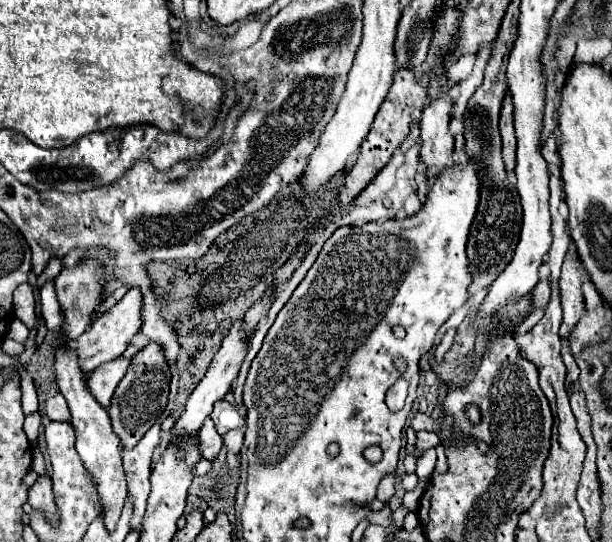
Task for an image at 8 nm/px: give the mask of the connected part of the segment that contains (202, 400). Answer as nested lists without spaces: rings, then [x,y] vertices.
[[[243,321],[233,323],[233,327],[229,329],[229,335],[223,339],[221,349],[219,349],[217,355],[213,357],[209,371],[205,373],[205,377],[201,379],[201,383],[193,389],[193,393],[189,395],[181,417],[175,421],[175,425],[173,425],[173,429],[169,431],[167,439],[161,441],[161,447],[171,445],[175,439],[195,437],[197,431],[199,431],[199,427],[201,427],[201,423],[203,423],[203,419],[211,415],[213,405],[225,397],[225,393],[227,393],[229,387],[231,387],[231,381],[233,381],[233,379],[237,377],[237,373],[239,373],[239,367],[241,367],[241,363],[243,363],[243,359],[245,359],[245,353],[249,351],[249,343],[243,343],[243,341],[241,341],[241,339],[243,339],[243,333],[245,333],[245,331],[243,331]]]

